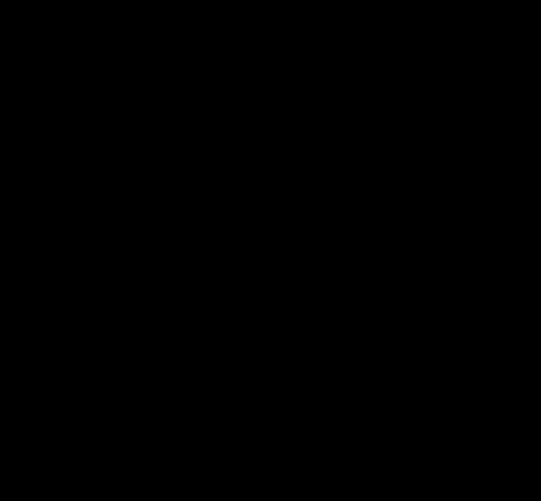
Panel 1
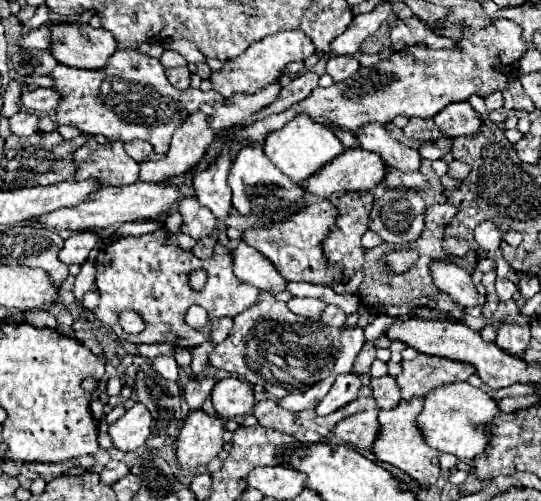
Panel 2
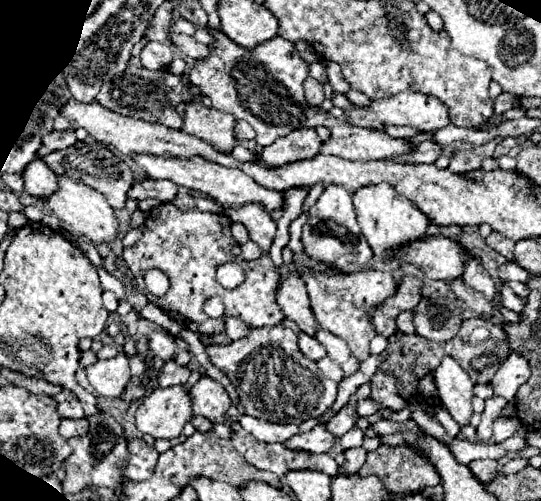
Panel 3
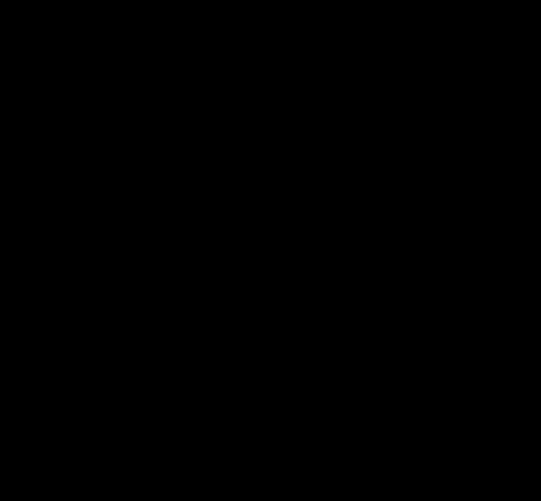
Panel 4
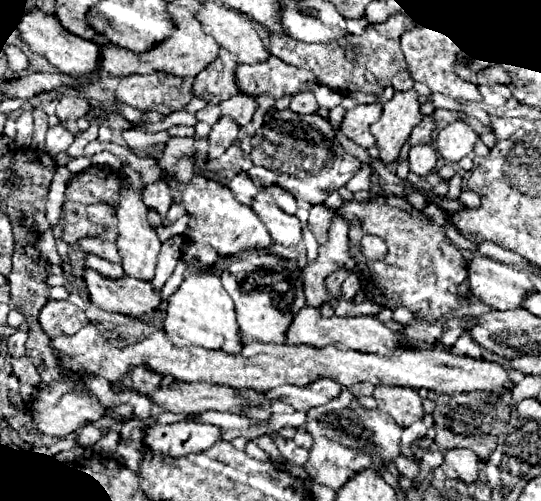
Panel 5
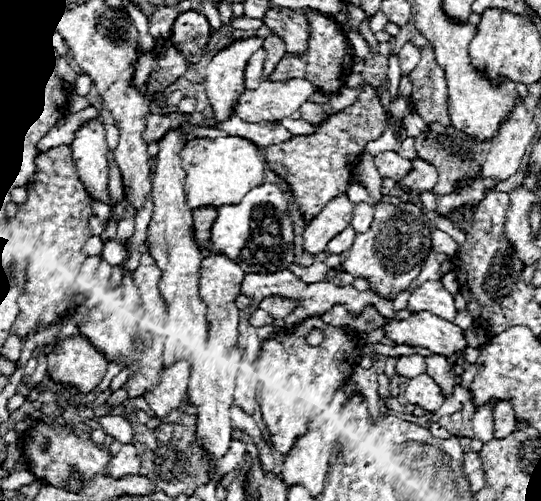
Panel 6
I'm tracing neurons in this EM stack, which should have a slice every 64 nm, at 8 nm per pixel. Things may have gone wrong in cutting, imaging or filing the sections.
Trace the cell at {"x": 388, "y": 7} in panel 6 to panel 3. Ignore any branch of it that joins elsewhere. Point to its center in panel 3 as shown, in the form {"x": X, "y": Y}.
{"x": 485, "y": 471}

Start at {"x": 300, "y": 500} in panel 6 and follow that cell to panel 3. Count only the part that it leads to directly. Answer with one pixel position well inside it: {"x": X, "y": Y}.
{"x": 39, "y": 181}

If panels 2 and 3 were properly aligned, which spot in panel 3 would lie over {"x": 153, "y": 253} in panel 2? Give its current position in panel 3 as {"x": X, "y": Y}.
{"x": 205, "y": 231}

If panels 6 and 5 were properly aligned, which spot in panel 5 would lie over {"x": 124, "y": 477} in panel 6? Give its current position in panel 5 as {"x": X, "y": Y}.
{"x": 476, "y": 466}

